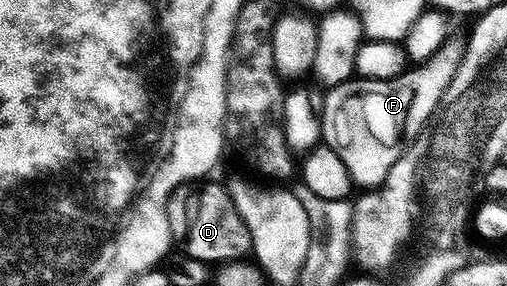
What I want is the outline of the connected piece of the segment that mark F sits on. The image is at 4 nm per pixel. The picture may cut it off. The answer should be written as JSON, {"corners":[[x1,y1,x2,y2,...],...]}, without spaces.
{"corners":[[451,35,444,45,433,51,429,60,418,62,395,77,384,81,359,77,332,85,324,92,327,94,321,97,319,110,322,144,341,155,341,163,345,163,356,186,378,187,383,184,385,175,389,175,389,167,393,167,403,154,405,142,423,130,437,103,441,103,441,95,445,95,453,75,457,75,464,48,464,38]]}

